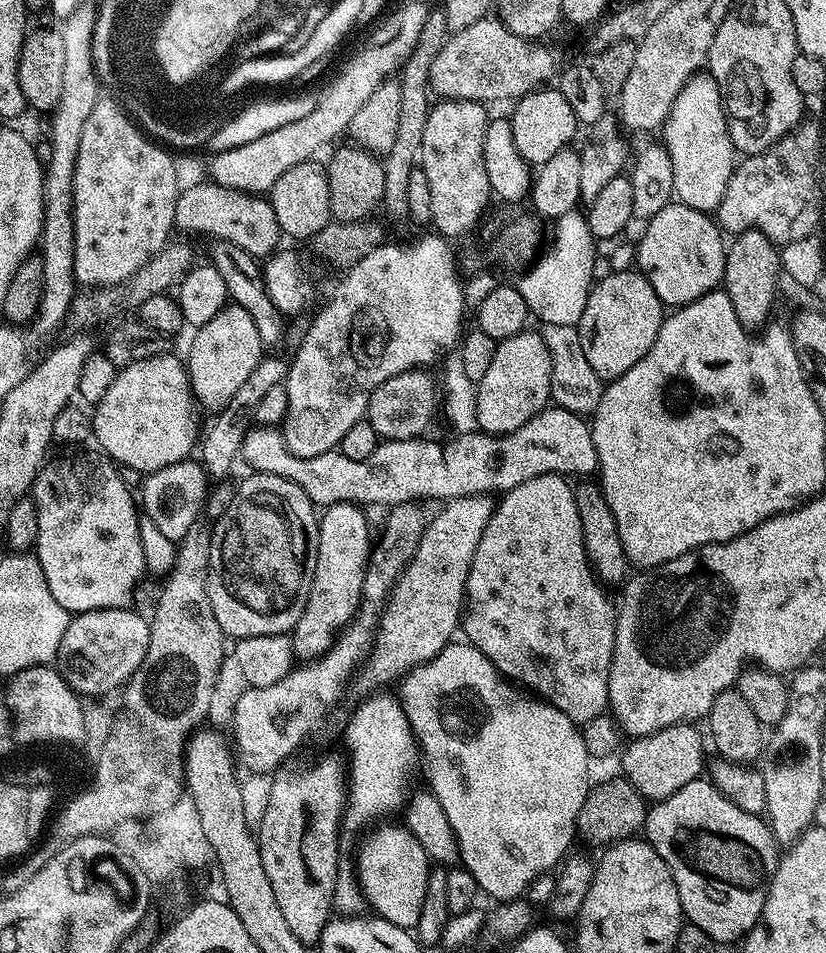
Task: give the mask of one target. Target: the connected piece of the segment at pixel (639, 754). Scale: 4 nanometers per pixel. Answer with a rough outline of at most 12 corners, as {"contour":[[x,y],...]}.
{"contour":[[695,723],[635,737],[623,779],[649,802],[701,779],[706,740]]}

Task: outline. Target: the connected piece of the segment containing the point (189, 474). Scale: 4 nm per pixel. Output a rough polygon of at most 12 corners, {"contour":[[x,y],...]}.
{"contour":[[189,458],[143,477],[138,500],[179,542],[201,519],[210,477]]}

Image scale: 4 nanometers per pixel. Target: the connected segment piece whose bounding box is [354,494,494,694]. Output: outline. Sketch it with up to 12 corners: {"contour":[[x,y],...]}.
{"contour":[[493,497],[454,498],[379,613],[364,694],[435,658],[461,627]]}

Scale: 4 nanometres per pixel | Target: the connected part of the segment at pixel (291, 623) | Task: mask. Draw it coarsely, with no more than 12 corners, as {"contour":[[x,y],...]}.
{"contour":[[248,474],[211,525],[225,637],[291,633],[318,554],[302,486]]}

